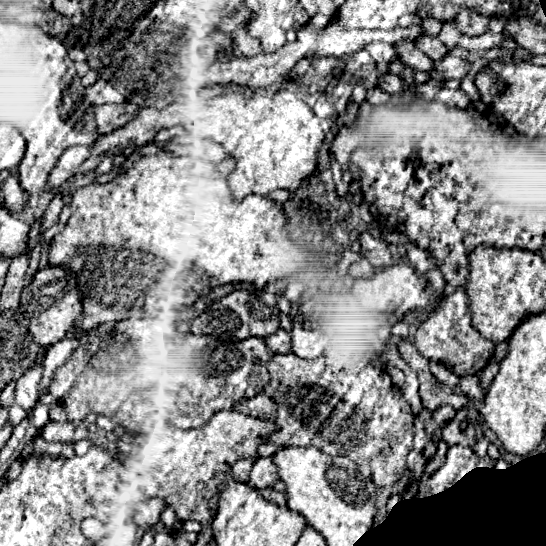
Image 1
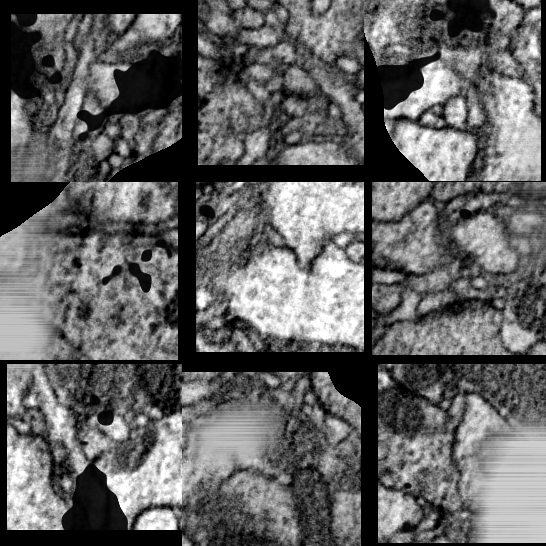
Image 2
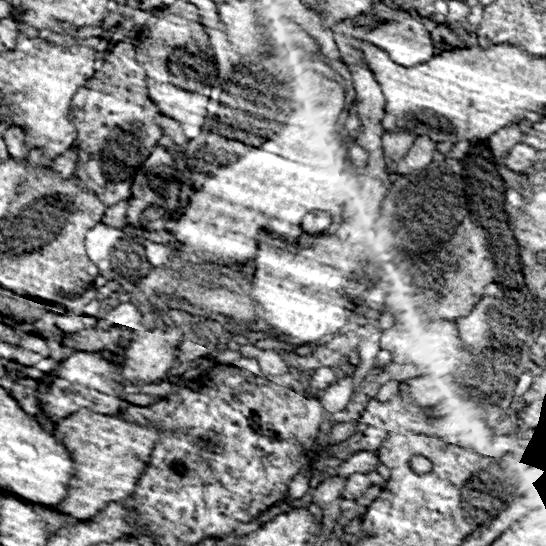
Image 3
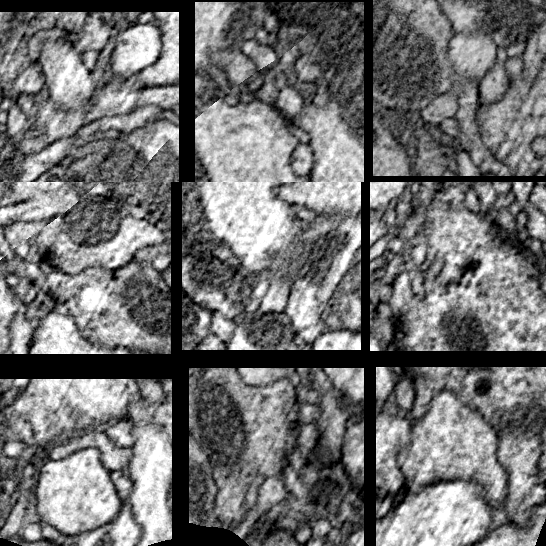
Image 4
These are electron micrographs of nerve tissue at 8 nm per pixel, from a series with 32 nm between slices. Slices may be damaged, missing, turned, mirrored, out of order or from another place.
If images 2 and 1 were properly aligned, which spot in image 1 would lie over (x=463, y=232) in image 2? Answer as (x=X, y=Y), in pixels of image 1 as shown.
(x=412, y=294)

